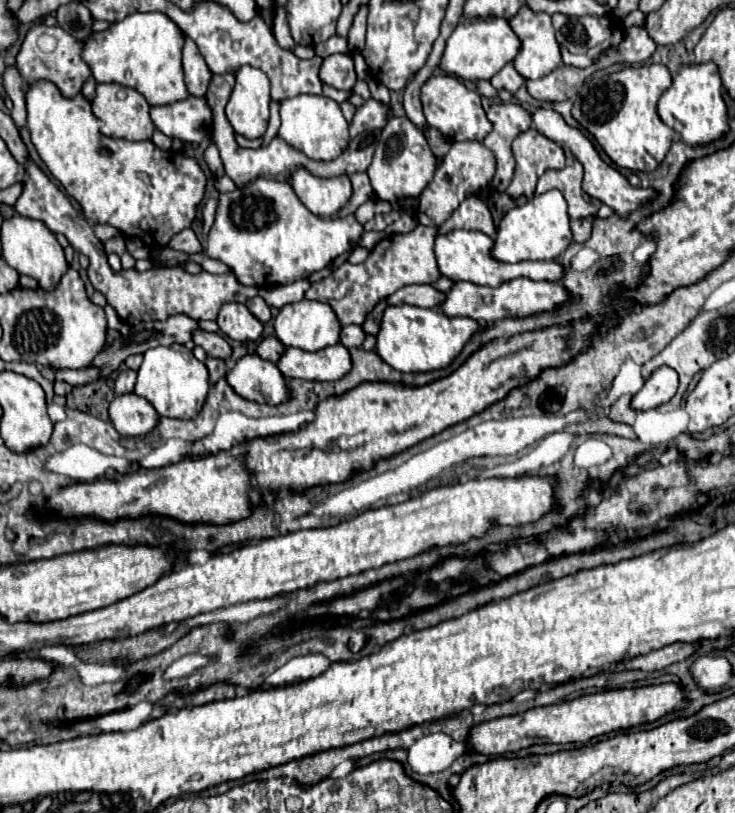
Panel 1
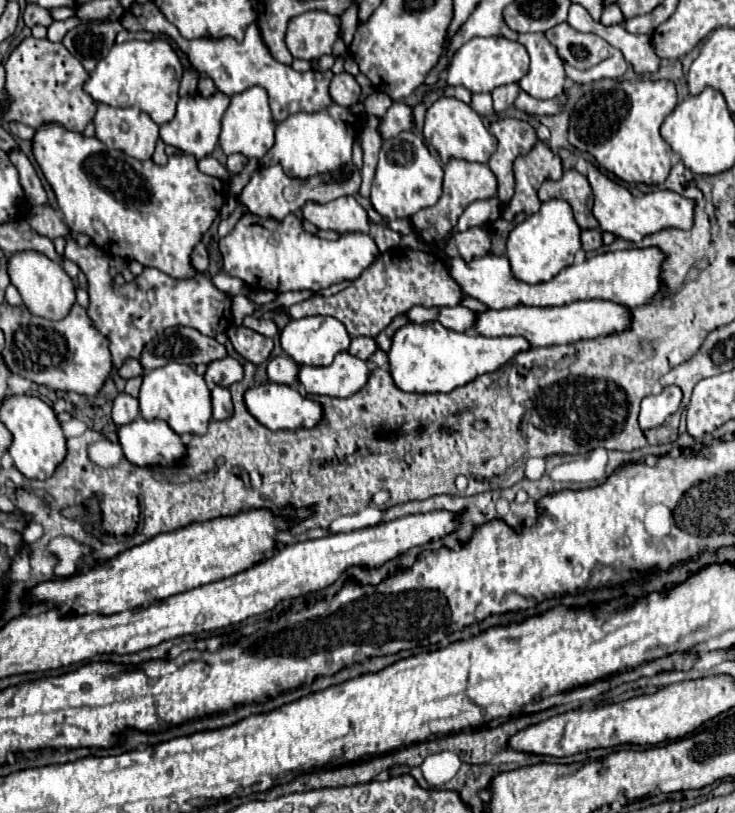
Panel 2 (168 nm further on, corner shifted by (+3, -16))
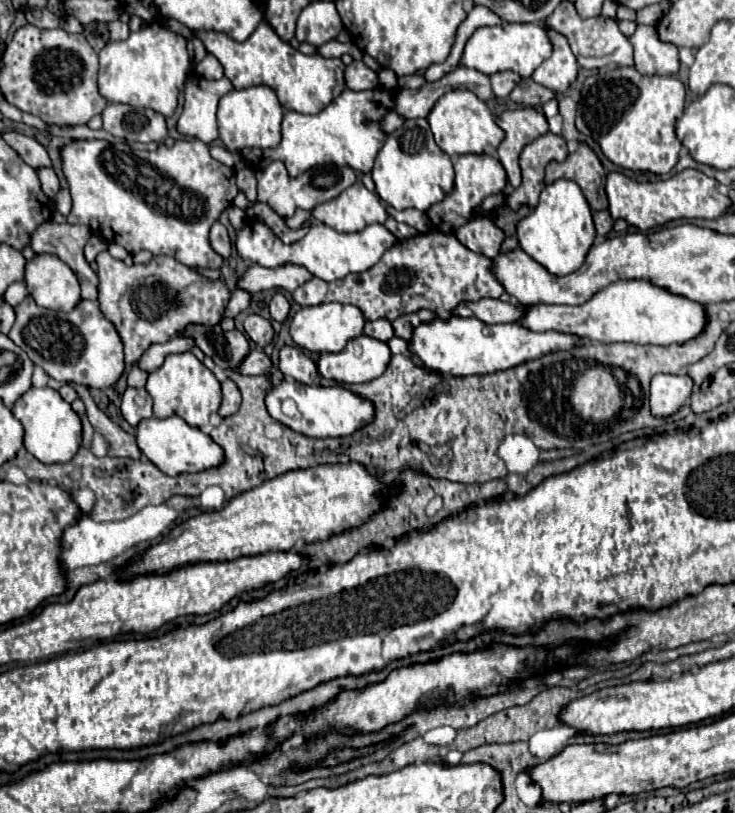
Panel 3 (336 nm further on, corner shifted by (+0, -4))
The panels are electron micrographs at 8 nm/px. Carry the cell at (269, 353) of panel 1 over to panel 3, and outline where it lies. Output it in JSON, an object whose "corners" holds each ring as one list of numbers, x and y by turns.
{"corners":[[283,346,279,352,279,370,283,372,285,378,293,378,301,384,311,384,313,376,317,374,315,362,301,350,293,346]]}

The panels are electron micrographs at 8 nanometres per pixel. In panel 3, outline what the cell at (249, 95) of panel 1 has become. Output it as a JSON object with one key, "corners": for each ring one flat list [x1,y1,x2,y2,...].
{"corners":[[251,86,245,90,231,90,219,100,217,120,219,120,219,136,227,150,241,152,243,148,275,148,281,140,281,118,283,108,277,100,277,94,269,86]]}

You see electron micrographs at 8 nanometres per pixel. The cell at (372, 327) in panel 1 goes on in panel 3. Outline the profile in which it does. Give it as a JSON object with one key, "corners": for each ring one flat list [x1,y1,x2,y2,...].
{"corners":[[417,310,417,312,413,312,413,314,403,314,403,316,399,316,399,318,393,320,391,324,393,324,395,336,399,336,399,338,403,338,403,340,409,340,413,328,415,328,417,324,425,322,425,320,433,320,433,312,429,312,429,310]]}

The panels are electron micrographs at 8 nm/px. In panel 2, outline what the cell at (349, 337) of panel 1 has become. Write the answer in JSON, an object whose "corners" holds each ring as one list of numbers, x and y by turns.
{"corners":[[358,336,358,338,354,338,352,344,350,344,350,348,348,348,350,354,354,354,354,356,358,356,358,358,362,358,362,360,368,360,376,350,378,350,376,340,374,340,374,338,368,338,368,336]]}

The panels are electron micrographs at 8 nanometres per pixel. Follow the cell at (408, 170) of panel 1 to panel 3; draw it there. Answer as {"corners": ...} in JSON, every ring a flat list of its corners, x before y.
{"corners":[[405,120,399,130,387,136,373,164,373,182,379,198,397,210,417,208,425,212,453,190,451,158,435,144,427,120]]}

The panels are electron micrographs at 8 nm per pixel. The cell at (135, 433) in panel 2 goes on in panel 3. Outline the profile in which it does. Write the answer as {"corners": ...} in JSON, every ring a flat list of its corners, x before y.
{"corners":[[179,416,169,418,145,418,137,424,137,446,139,450,165,474,177,476,181,472,201,472,205,468,215,468,223,460,221,446,217,446,207,434,203,434,199,428,189,426]]}

